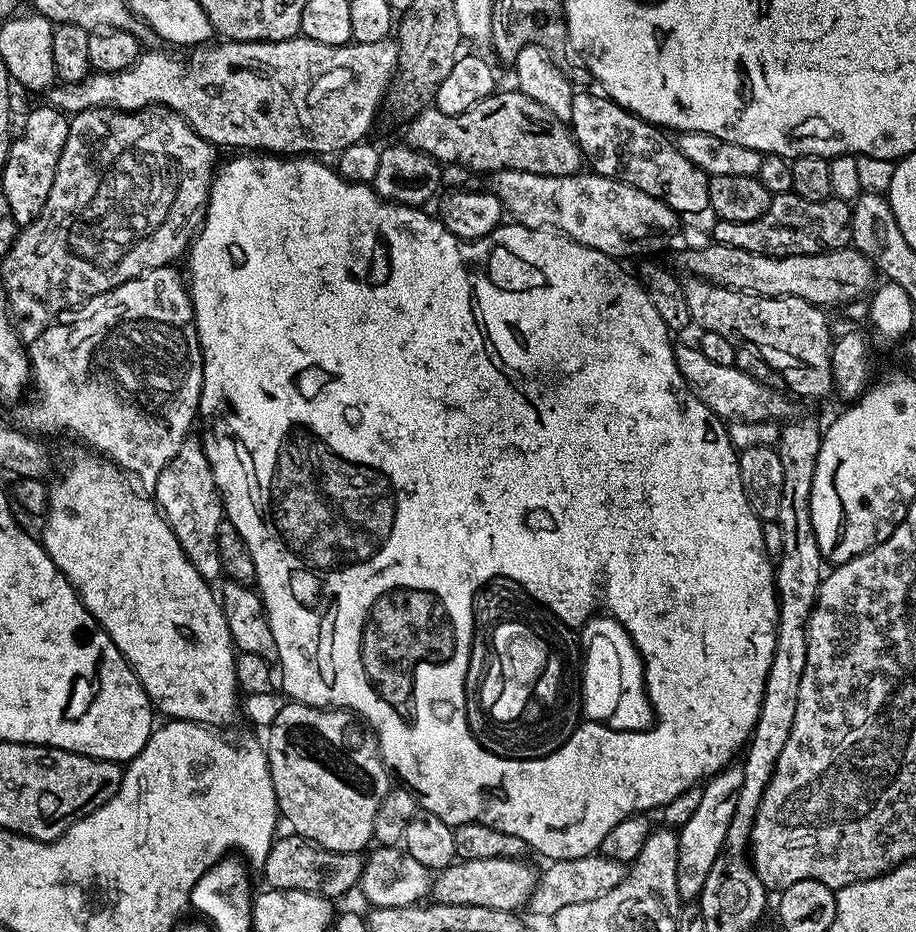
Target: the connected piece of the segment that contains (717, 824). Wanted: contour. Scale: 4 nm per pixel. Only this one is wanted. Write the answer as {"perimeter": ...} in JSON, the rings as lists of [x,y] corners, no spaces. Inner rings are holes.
{"perimeter":[[[733,762],[723,772],[709,776],[702,787],[702,799],[700,805],[694,810],[694,814],[685,824],[678,828],[678,894],[681,901],[692,902],[702,894],[702,886],[706,886],[706,874],[710,874],[710,866],[720,856],[726,842],[726,830],[730,830],[730,818],[734,818],[734,806],[738,806],[738,790],[742,786],[743,767]]]}

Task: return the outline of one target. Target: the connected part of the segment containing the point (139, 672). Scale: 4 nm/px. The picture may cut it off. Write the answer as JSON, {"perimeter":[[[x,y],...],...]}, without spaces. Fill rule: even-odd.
{"perimeter":[[[77,447],[77,452],[64,464],[64,477],[48,489],[48,511],[43,517],[44,536],[42,543],[45,550],[50,554],[54,566],[60,571],[72,585],[76,587],[76,593],[80,595],[80,601],[88,608],[88,612],[96,619],[97,624],[103,628],[106,634],[118,646],[118,650],[126,658],[128,665],[134,670],[134,674],[142,682],[146,694],[152,700],[152,707],[157,713],[160,712],[168,720],[189,720],[195,724],[207,724],[209,726],[225,726],[232,724],[241,715],[242,696],[236,683],[236,657],[238,649],[232,642],[230,626],[226,626],[226,614],[222,610],[217,593],[209,581],[198,574],[194,562],[186,558],[174,530],[166,522],[166,518],[156,507],[155,499],[148,500],[143,491],[137,490],[130,483],[129,477],[110,460],[89,450],[87,447]]]}

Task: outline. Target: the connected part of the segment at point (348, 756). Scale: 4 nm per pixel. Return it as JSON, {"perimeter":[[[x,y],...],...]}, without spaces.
{"perimeter":[[[288,702],[278,718],[266,728],[266,734],[270,778],[274,782],[276,807],[283,823],[285,820],[295,835],[320,848],[363,853],[373,843],[374,820],[390,791],[390,770],[380,757],[376,733],[369,730],[355,712],[346,708],[315,708],[309,704]]]}

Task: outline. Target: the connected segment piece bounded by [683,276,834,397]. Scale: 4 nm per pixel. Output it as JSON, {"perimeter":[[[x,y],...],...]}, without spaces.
{"perimeter":[[[688,276],[683,285],[692,324],[698,326],[700,332],[722,334],[722,338],[730,338],[737,346],[753,348],[758,354],[762,354],[762,358],[766,358],[766,362],[784,376],[784,388],[793,397],[833,395],[831,351],[834,332],[828,329],[828,320],[824,317],[825,309],[821,305],[793,296],[755,296],[752,292],[720,288],[708,280],[698,279],[697,276]]]}

